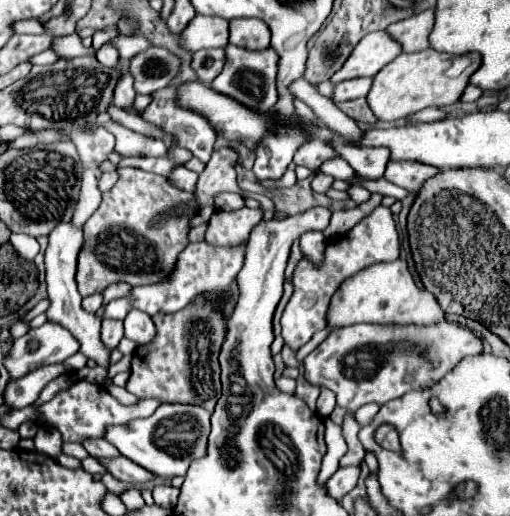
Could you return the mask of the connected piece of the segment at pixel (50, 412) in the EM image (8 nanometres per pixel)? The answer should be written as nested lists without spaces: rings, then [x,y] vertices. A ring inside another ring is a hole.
[[[81,380],[81,382],[73,384],[69,390],[59,392],[57,396],[45,402],[45,404],[41,404],[41,408],[39,408],[39,410],[43,410],[43,414],[39,414],[39,422],[37,422],[39,426],[53,426],[53,428],[57,428],[61,432],[61,436],[63,436],[63,442],[81,442],[83,438],[87,438],[87,440],[83,440],[83,446],[87,448],[87,452],[91,456],[113,458],[113,456],[119,456],[119,452],[115,452],[111,444],[107,444],[103,440],[93,440],[93,438],[101,438],[103,430],[107,426],[111,426],[111,424],[127,424],[129,420],[151,416],[157,410],[157,406],[161,404],[161,400],[141,398],[133,406],[123,406],[103,386],[89,384],[89,382]]]

